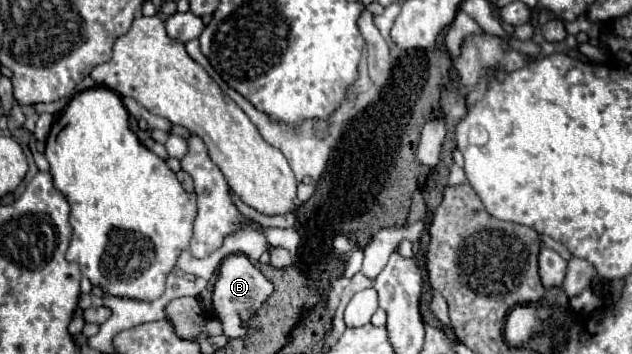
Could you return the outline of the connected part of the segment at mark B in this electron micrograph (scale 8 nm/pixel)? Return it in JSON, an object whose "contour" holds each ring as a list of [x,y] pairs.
{"contour":[[[231,255],[223,261],[219,277],[215,281],[215,291],[213,291],[213,313],[227,337],[241,337],[241,317],[253,309],[253,305],[261,305],[265,297],[273,291],[273,285],[265,281],[265,275],[251,265],[251,261],[245,255]]]}

